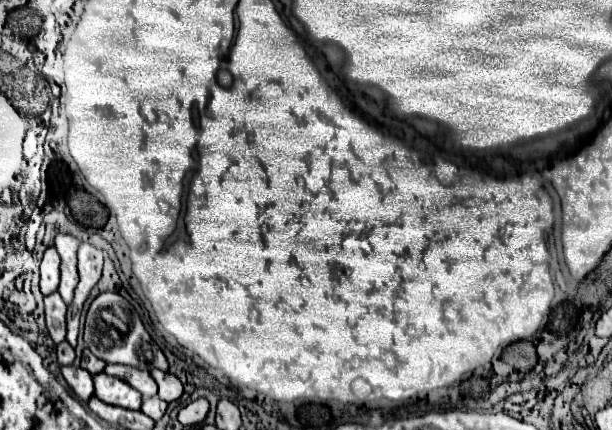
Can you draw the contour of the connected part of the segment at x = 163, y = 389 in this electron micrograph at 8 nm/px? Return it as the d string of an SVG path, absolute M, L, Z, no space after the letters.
M156 370L150 372L150 376L154 378L154 382L158 384L158 396L164 400L164 402L174 402L182 396L184 388L182 388L182 382L170 374L170 372L162 372L162 370Z

